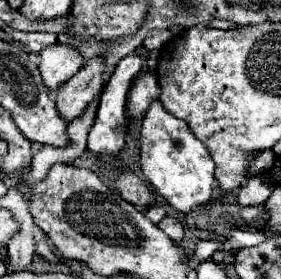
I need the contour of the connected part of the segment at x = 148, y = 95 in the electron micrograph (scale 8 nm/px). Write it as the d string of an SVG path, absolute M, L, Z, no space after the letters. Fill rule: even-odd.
M143 73L131 87L127 95L127 117L141 119L153 99L159 97L159 85L155 73Z

